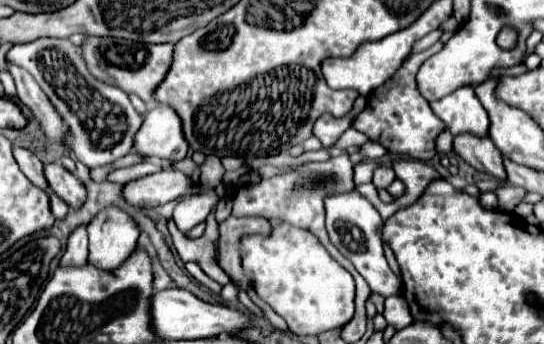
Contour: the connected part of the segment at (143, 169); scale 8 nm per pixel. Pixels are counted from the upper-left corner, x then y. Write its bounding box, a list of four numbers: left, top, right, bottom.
[107,160,161,185]

